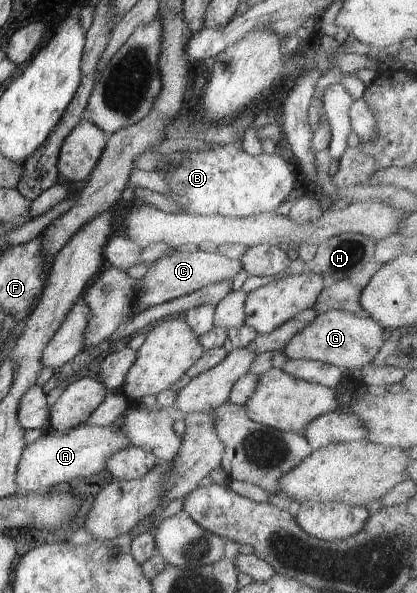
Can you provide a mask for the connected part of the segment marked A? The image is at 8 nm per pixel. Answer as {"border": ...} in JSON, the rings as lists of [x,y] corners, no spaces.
{"border":[[[120,422],[114,425],[80,425],[65,433],[43,432],[33,443],[28,443],[21,452],[16,469],[16,484],[21,492],[48,490],[60,482],[70,482],[74,478],[96,476],[107,468],[108,459],[115,452],[132,446],[129,436],[123,431]]]}

